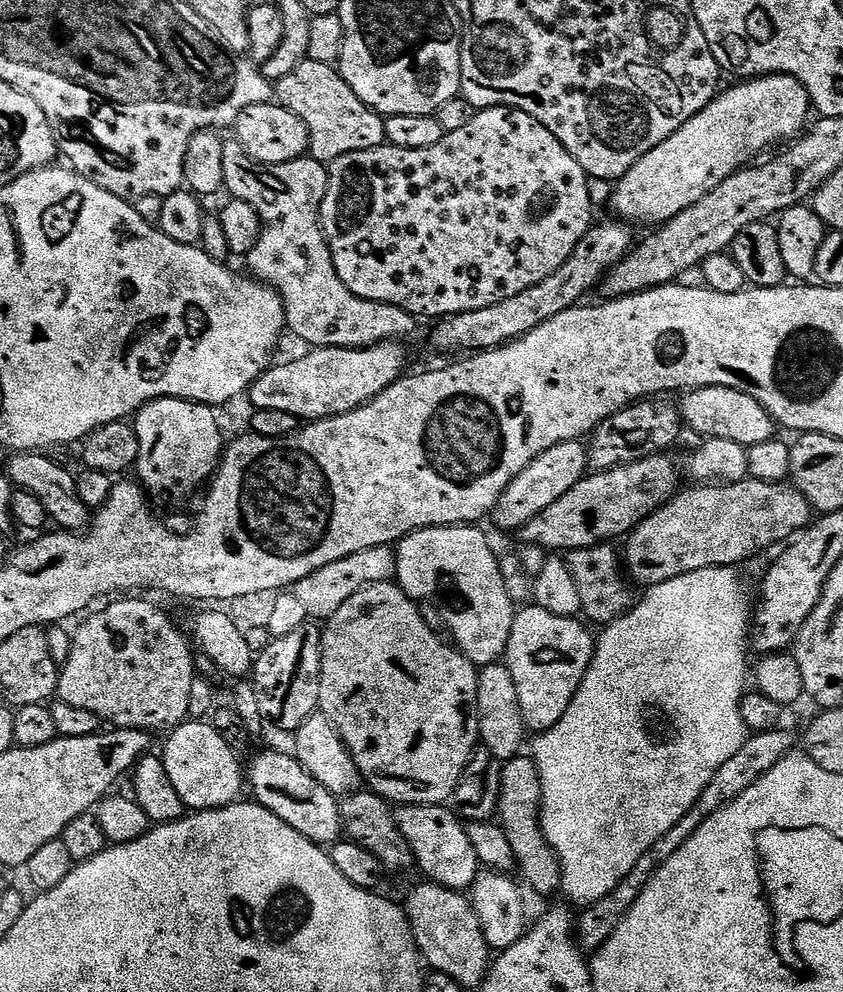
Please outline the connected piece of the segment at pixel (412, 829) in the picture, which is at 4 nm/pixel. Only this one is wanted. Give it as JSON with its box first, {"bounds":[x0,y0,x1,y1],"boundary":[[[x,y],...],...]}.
{"bounds":[394,804,482,889],"boundary":[[[405,804],[394,812],[398,830],[406,838],[412,859],[425,872],[429,881],[444,888],[471,889],[482,865],[467,837],[465,821],[444,804]]]}

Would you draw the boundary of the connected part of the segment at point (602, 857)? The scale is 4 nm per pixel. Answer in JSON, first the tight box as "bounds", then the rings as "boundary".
{"bounds":[530,567,750,906],"boundary":[[[724,567],[696,568],[661,584],[651,585],[641,600],[639,597],[627,612],[617,615],[617,620],[595,641],[592,665],[588,667],[588,673],[584,675],[566,714],[562,714],[554,727],[539,733],[532,744],[530,755],[536,761],[538,778],[542,782],[540,825],[550,846],[556,851],[556,857],[560,859],[562,892],[579,906],[594,905],[610,895],[615,888],[621,887],[637,871],[638,858],[649,852],[654,842],[658,842],[658,838],[662,838],[662,834],[666,834],[666,830],[670,830],[674,822],[678,822],[678,818],[682,818],[682,814],[686,814],[686,810],[698,802],[702,790],[706,790],[718,766],[722,766],[726,758],[738,754],[749,738],[750,730],[742,722],[740,701],[744,699],[746,691],[744,671],[748,668],[749,649],[746,645],[750,640],[750,604],[748,608],[744,584],[736,577],[735,570]]]}

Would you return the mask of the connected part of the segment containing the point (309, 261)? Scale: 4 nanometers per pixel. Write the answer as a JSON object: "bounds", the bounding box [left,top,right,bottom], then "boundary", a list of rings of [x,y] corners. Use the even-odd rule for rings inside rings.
{"bounds":[246,244,405,346],"boundary":[[[320,244],[320,256],[284,256],[284,260],[280,260],[280,256],[272,256],[272,260],[256,260],[256,256],[249,253],[246,264],[248,268],[256,264],[251,275],[275,288],[285,306],[287,327],[294,335],[301,336],[308,346],[367,346],[373,343],[372,332],[376,332],[376,328],[388,328],[388,324],[396,324],[396,320],[400,320],[401,314],[405,312],[394,304],[383,304],[355,296],[342,282],[342,278],[338,278],[328,244]]]}

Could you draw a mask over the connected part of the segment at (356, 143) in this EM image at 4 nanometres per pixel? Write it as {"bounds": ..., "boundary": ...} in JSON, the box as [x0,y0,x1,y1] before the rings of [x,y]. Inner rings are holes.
{"bounds":[275,58,385,162],"boundary":[[[305,58],[283,75],[276,84],[275,99],[306,122],[312,158],[331,162],[348,152],[379,148],[385,143],[385,117],[358,98],[333,65]]]}

